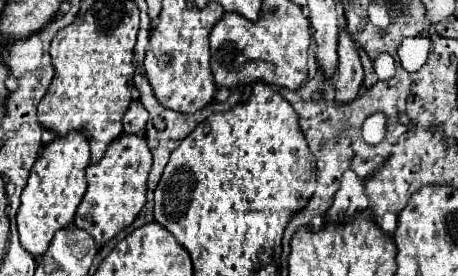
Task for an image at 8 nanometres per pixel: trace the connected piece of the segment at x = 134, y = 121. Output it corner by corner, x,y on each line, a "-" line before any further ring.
133,101
123,117
123,131
139,135
139,133
143,133
147,119
149,119
149,113
145,111
145,107
139,101

